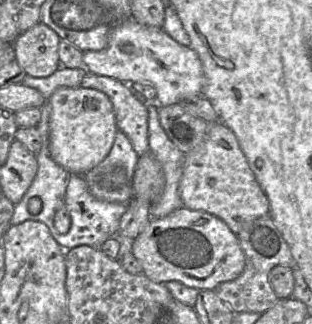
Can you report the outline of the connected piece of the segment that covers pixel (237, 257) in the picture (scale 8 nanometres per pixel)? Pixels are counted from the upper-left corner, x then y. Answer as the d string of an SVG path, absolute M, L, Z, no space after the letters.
M182 206L167 216L152 219L134 240L130 251L141 263L143 272L156 283L179 281L200 291L215 290L223 282L238 278L246 256L238 236L220 218Z

